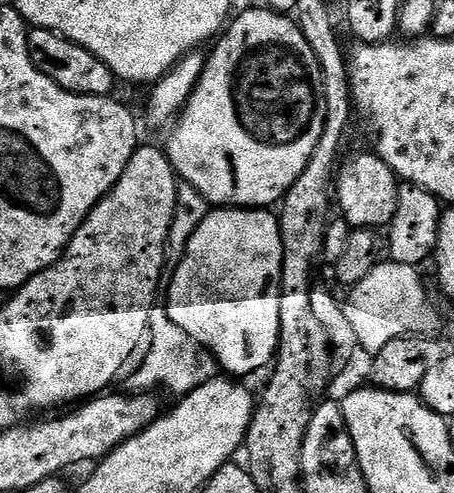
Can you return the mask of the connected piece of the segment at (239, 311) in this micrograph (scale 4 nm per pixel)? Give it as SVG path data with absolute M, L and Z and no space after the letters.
M212 208L209 209L208 215L202 220L202 224L198 224L198 228L188 237L188 246L184 250L182 260L178 264L178 268L167 279L166 290L168 286L168 310L166 316L170 320L174 320L174 324L178 324L178 328L182 328L186 332L186 336L191 338L197 347L209 350L216 357L216 362L221 366L223 373L228 376L240 376L236 374L252 374L255 370L260 370L264 365L271 363L276 356L276 349L280 347L280 269L282 268L282 236L280 235L280 220L279 217L271 209L268 208Z

